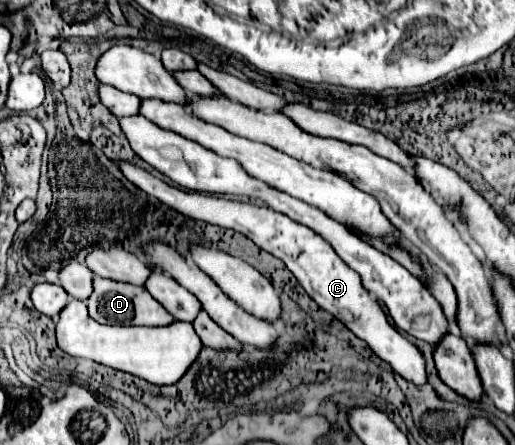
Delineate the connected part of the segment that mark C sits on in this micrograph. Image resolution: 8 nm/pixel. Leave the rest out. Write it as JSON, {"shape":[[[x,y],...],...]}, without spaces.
{"shape":[[[118,163],[124,177],[138,185],[142,191],[148,195],[160,199],[164,205],[180,211],[182,215],[188,215],[192,219],[200,219],[218,227],[234,229],[248,239],[252,239],[258,247],[264,251],[276,255],[278,259],[284,261],[284,265],[294,273],[298,283],[304,287],[304,291],[328,313],[332,313],[338,321],[342,321],[356,337],[366,341],[370,349],[392,369],[402,375],[404,379],[410,379],[412,383],[426,383],[426,371],[424,371],[424,357],[422,353],[408,341],[404,339],[386,319],[382,307],[378,305],[376,299],[368,295],[368,291],[362,287],[356,271],[348,269],[346,263],[332,251],[332,247],[310,227],[302,223],[294,223],[290,217],[262,205],[248,205],[248,203],[238,203],[238,201],[228,201],[222,197],[210,197],[202,195],[198,191],[184,191],[180,187],[168,185],[154,175],[142,171],[140,167],[134,167],[132,163]]]}

